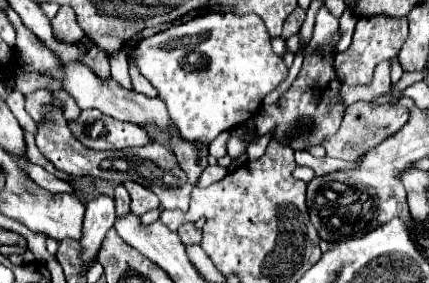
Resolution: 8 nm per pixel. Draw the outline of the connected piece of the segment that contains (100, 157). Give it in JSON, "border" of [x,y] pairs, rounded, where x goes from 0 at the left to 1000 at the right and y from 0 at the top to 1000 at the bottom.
{"border":[[[126,399],[126,428],[107,428],[107,442],[89,442],[84,519],[93,527],[93,541],[107,562],[117,562],[126,576],[131,597],[140,597],[149,611],[214,618],[214,625],[270,640],[270,647],[289,647],[294,633],[303,633],[303,640],[317,640],[317,647],[345,661],[350,675],[359,675],[373,696],[378,731],[406,731],[406,739],[420,739],[420,746],[438,739],[443,682],[448,682],[452,661],[485,661],[485,654],[494,654],[494,647],[503,647],[503,640],[513,640],[517,625],[531,618],[531,604],[522,590],[485,583],[471,604],[471,618],[462,625],[462,640],[448,654],[448,647],[438,647],[434,611],[424,611],[424,590],[415,583],[406,541],[392,534],[387,512],[373,512],[373,505],[350,505],[350,512],[336,512],[336,519],[280,527],[280,534],[214,534],[214,527],[196,519],[186,498],[172,491],[172,477],[163,470],[145,399]]]}

